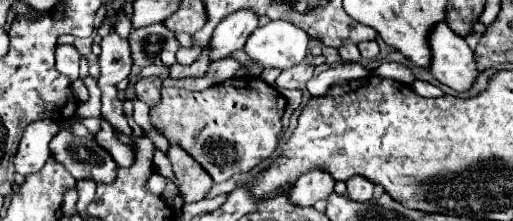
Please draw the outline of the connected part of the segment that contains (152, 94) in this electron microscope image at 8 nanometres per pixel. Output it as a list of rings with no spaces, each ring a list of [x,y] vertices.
[[[148,77],[148,79],[142,79],[136,83],[136,93],[148,107],[152,107],[152,103],[160,101],[160,89],[162,89],[160,77]]]

